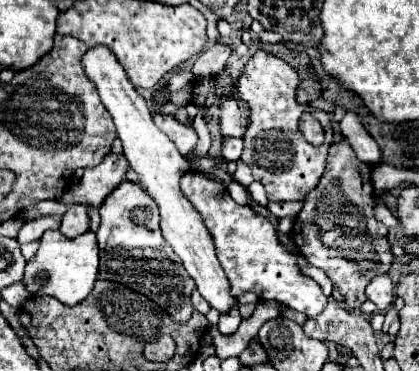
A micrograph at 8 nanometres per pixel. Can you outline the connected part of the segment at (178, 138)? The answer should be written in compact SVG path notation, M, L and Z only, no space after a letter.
M155 113L155 115L153 115L153 121L155 121L155 125L177 145L177 149L179 149L181 155L187 155L189 149L195 147L195 143L197 143L197 133L195 133L193 127L181 125L179 121L175 121L175 117L163 115L163 113Z

